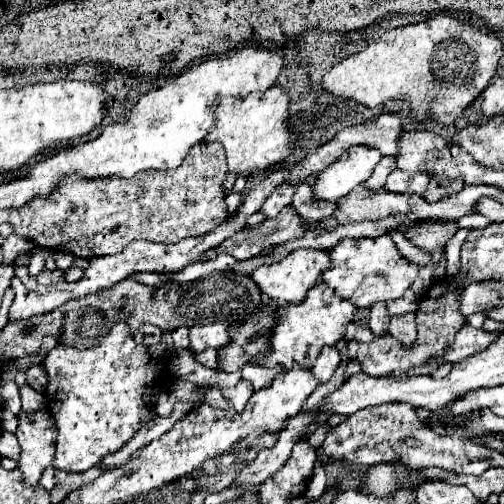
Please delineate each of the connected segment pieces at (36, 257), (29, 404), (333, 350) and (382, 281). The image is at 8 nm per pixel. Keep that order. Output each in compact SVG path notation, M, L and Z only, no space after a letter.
M36 248L30 257L28 270L32 276L37 276L43 269L46 260L53 257L55 250L46 248Z
M27 383L21 387L21 403L23 403L23 411L45 409L45 397L37 393L33 387L29 387Z
M323 347L323 349L321 349L321 355L317 357L315 367L311 369L313 375L319 379L319 383L329 381L329 377L331 377L333 371L335 371L335 367L339 365L339 359L341 359L341 355L339 355L337 347Z
M389 235L377 239L341 239L333 249L327 251L331 259L331 269L321 277L323 281L343 299L349 299L357 307L371 307L377 301L397 299L417 277L419 267L405 261L397 251Z

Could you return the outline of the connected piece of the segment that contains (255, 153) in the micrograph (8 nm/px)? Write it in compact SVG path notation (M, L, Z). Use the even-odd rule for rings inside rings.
M271 87L269 91L255 91L245 99L223 97L215 109L217 125L205 137L205 143L221 143L225 149L229 173L233 175L253 175L255 171L267 171L271 165L283 161L293 149L295 135L289 131L287 115L289 97L281 87Z

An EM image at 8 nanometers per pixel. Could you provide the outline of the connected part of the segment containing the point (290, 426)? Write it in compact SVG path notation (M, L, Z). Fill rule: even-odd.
M295 415L293 419L289 419L289 423L285 425L285 429L281 431L279 441L271 447L271 449L261 449L257 453L257 459L253 463L249 463L241 475L237 475L237 479L231 483L231 487L255 487L261 485L269 475L273 475L275 471L279 471L283 467L283 463L287 461L287 457L291 455L291 449L295 445L295 441L299 439L299 435L303 433L305 425L311 423L311 417L301 417Z

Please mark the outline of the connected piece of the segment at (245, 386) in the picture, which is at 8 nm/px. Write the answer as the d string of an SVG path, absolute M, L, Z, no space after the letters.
M239 381L239 383L237 383L237 401L235 401L235 409L237 409L237 411L241 411L241 409L245 407L245 403L247 403L249 397L251 397L251 393L253 393L251 383L247 383L247 381Z

